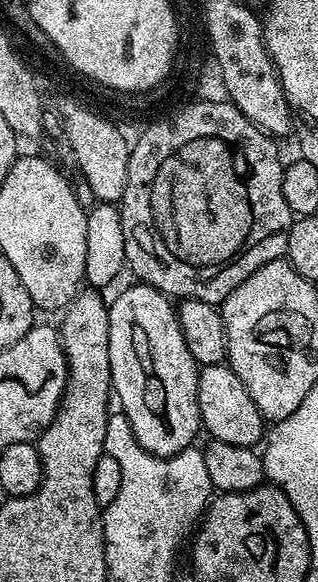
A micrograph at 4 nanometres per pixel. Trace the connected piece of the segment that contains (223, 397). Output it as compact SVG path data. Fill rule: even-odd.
M207 364L198 373L198 397L200 398L200 414L203 429L210 440L228 442L228 446L244 446L254 448L261 445L267 431L267 421L263 420L256 402L252 402L252 394L244 390L244 382L236 378L229 364Z

